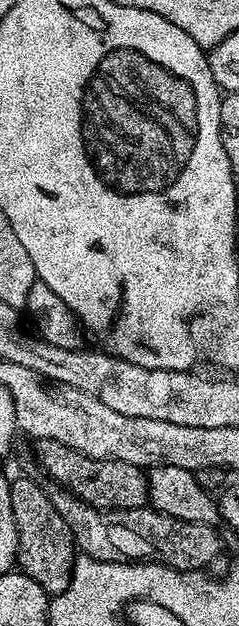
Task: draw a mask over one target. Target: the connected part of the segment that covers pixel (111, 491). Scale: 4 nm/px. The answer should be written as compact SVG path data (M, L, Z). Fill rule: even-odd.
M40 440L33 445L38 464L55 480L55 485L67 489L72 495L92 507L103 509L144 508L150 498L150 481L143 469L123 460L101 460L80 454L64 442Z

